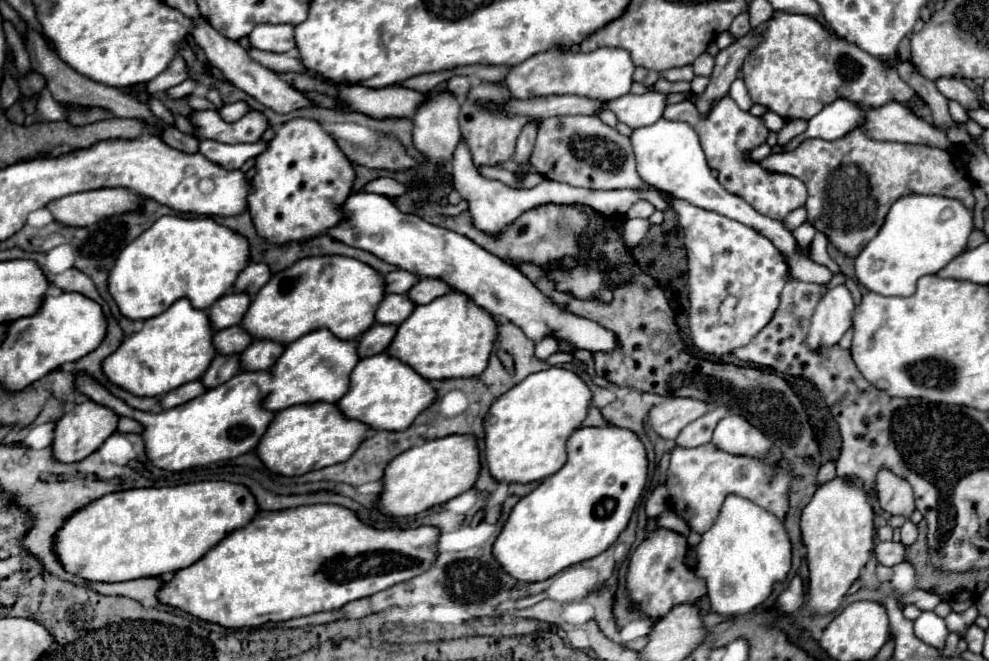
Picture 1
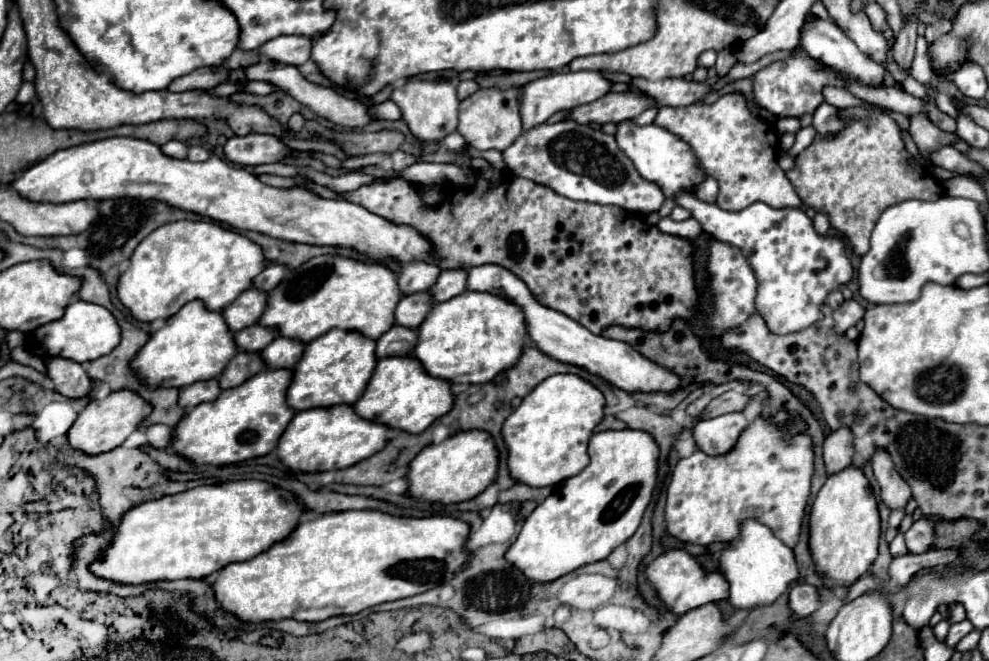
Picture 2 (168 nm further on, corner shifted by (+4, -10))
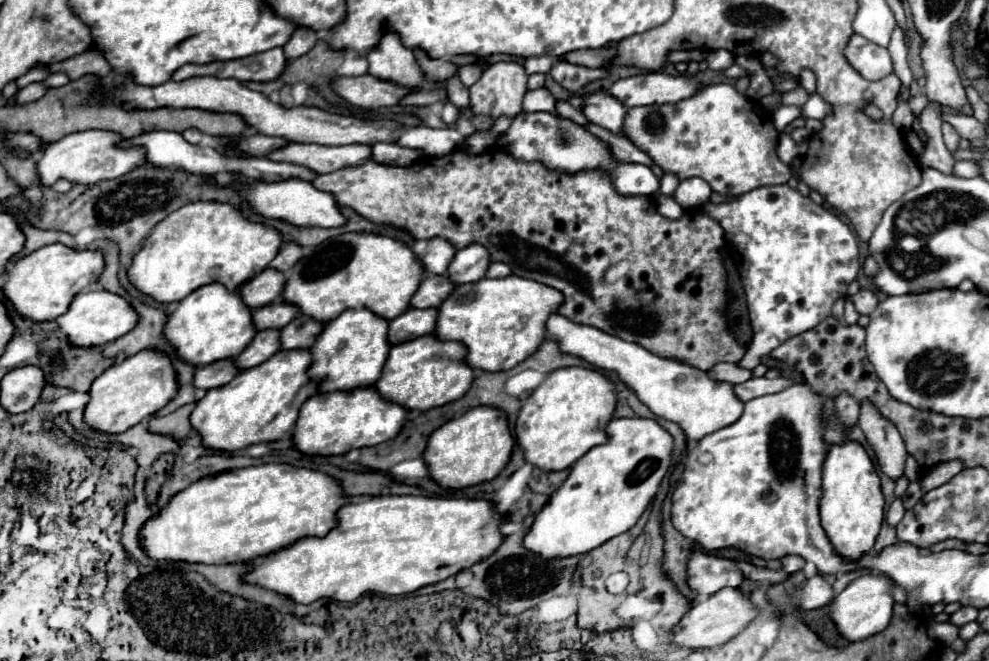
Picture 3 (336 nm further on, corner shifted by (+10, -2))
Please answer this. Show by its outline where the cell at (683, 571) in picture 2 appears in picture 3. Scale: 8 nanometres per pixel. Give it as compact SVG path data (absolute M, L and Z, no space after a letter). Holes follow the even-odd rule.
M693 553L687 569L689 585L699 595L713 595L723 587L739 587L743 573L733 559Z

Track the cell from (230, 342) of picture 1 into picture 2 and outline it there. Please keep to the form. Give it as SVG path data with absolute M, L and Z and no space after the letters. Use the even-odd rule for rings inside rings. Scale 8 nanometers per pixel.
M251 325L251 327L245 327L243 331L235 333L235 345L237 345L239 351L259 353L275 337L277 337L275 329L267 329L267 327L261 327L261 325Z

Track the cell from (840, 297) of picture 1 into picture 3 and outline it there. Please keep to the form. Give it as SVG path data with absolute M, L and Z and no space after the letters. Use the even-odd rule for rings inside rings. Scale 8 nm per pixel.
M859 291L857 295L851 297L853 303L855 303L855 309L861 313L861 315L869 315L875 311L875 307L879 305L879 297L877 293L873 291Z

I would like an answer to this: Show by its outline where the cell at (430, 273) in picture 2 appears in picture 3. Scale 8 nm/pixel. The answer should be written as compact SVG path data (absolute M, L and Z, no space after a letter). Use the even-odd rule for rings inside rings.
M443 237L415 241L412 250L425 265L425 271L433 273L433 275L443 275L451 263L451 259L457 253L453 243Z

